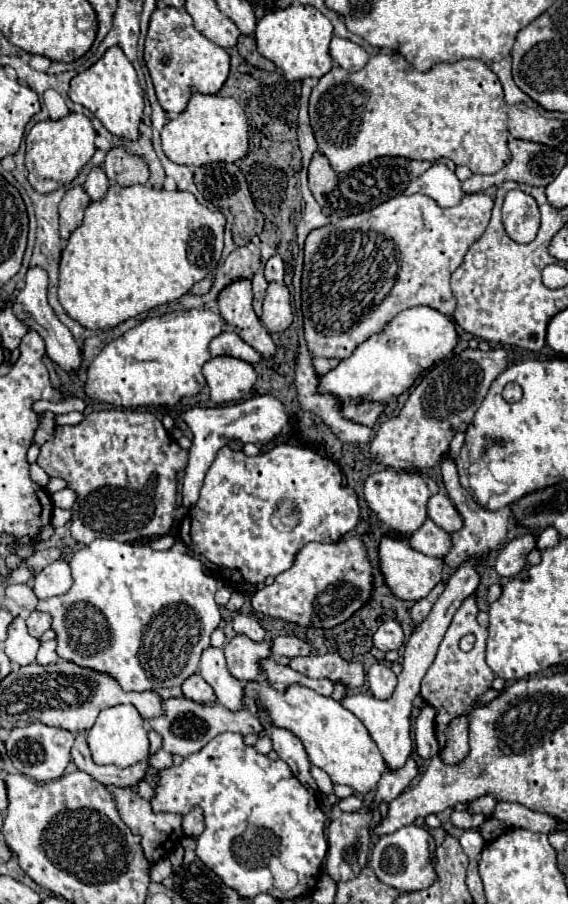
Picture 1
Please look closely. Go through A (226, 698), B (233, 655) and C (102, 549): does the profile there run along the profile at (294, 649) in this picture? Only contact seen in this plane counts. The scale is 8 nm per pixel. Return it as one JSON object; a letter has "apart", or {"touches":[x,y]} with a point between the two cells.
{"A":"apart","B":{"touches":[269,647]},"C":"apart"}

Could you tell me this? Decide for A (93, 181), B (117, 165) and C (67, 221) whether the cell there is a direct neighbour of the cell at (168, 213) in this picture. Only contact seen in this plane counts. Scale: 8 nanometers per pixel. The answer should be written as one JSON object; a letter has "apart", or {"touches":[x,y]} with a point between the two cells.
{"A":{"touches":[103,196]},"B":{"touches":[128,186]},"C":{"touches":[81,222]}}

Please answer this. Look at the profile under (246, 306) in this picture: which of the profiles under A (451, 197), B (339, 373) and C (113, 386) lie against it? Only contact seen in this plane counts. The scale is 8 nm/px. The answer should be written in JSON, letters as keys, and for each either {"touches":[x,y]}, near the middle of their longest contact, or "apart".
{"A":"apart","B":"apart","C":{"touches":[221,316]}}

